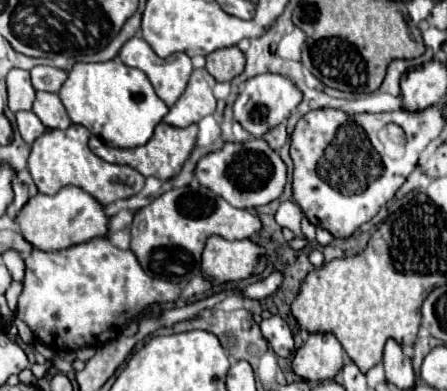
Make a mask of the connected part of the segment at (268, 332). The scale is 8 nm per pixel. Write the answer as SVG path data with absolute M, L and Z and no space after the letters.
M273 315L269 319L264 319L261 322L261 330L275 354L289 356L294 352L293 334L287 322L280 316Z

